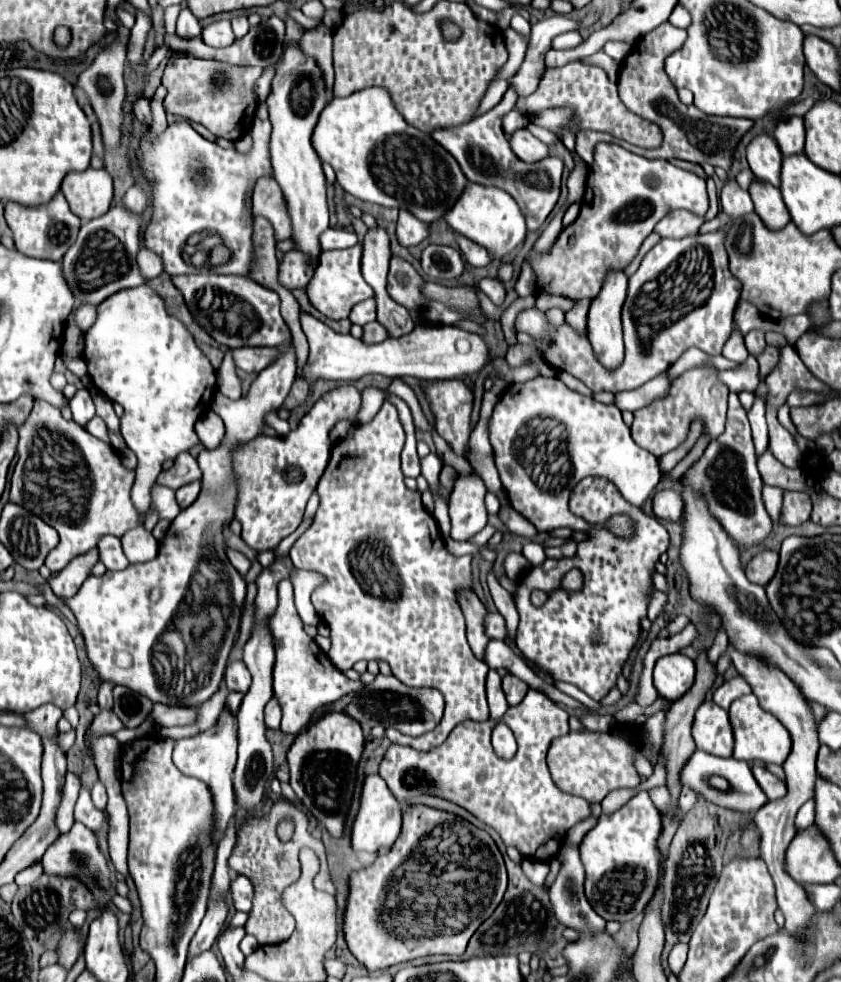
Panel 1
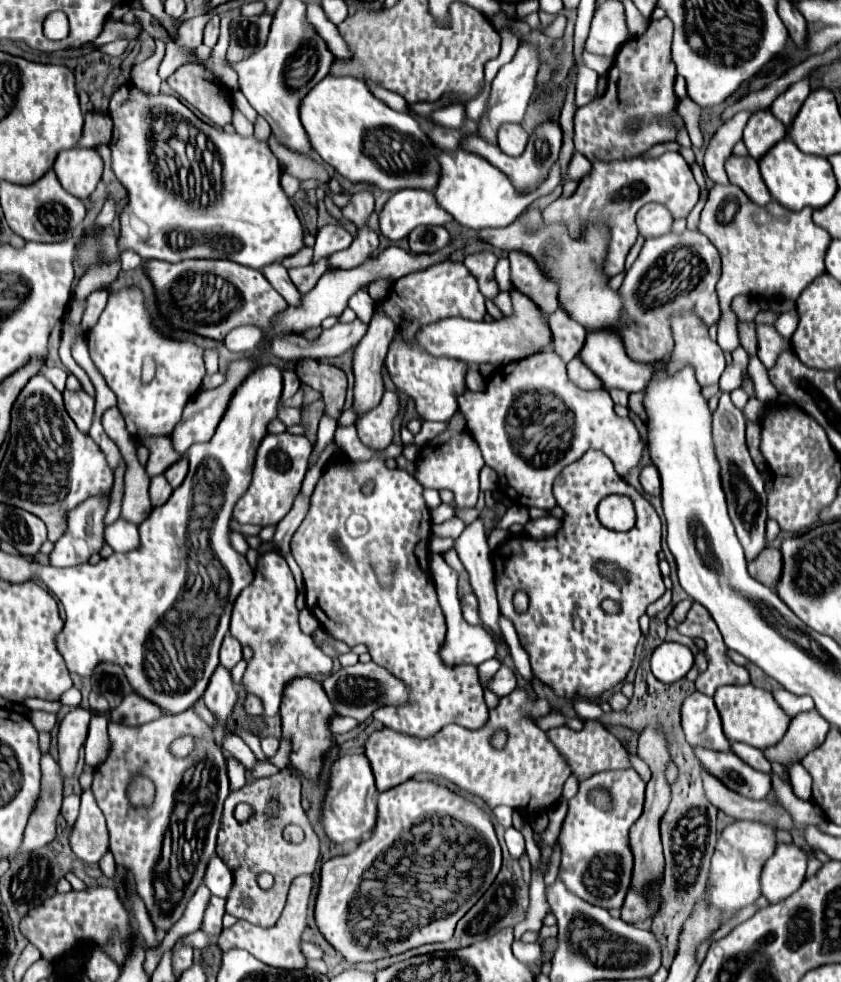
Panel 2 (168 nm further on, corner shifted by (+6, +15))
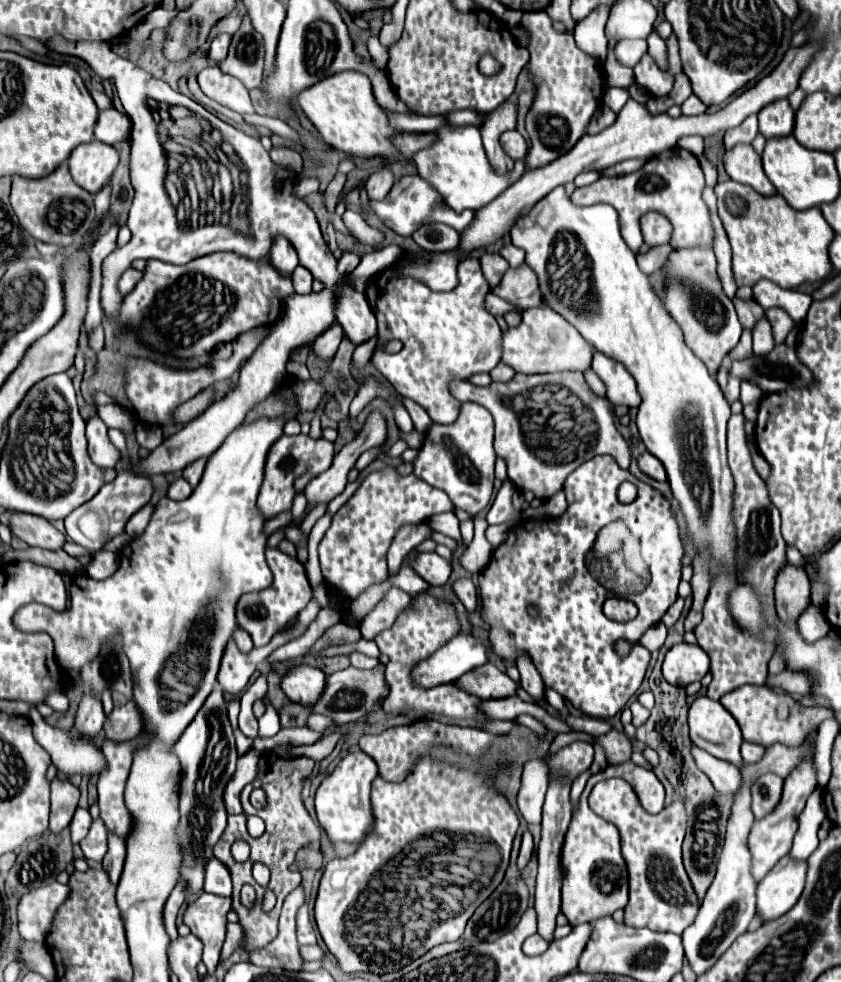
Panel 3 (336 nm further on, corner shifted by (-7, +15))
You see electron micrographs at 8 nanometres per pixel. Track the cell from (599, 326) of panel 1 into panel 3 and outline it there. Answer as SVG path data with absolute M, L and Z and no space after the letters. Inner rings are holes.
M594 352L594 360L592 360L592 368L594 372L604 380L606 384L606 396L616 404L624 404L628 408L638 408L642 398L638 394L636 388L636 380L634 376L630 376L630 372L626 372L626 366L616 362L614 358L602 354L602 352Z

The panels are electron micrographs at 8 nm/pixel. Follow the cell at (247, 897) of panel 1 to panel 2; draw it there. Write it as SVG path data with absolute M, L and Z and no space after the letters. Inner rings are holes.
M213 856L213 860L209 860L209 864L207 864L203 884L209 888L209 892L213 896L227 898L227 894L229 894L229 890L233 886L233 874L231 874L231 870L225 866L225 862L221 858Z

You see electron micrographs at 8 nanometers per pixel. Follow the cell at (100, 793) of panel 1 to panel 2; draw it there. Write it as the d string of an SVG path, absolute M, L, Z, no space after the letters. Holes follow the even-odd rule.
M85 790L81 794L81 810L79 810L79 818L71 830L69 844L71 844L71 850L85 864L99 862L103 858L103 854L109 850L105 816L97 808L91 790Z

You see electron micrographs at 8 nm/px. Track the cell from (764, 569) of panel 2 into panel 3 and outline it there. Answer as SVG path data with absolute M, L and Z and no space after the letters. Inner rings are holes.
M786 562L776 576L774 596L778 616L782 616L782 620L786 620L786 616L798 618L810 604L810 580L806 570Z

